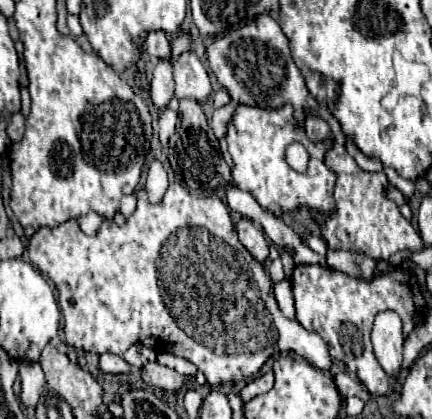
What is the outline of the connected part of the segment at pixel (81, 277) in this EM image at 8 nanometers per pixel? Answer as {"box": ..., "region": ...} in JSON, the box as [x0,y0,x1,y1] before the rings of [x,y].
{"box":[28,182,332,389],"region":[[[181,182],[180,185],[172,183],[160,203],[148,203],[148,197],[146,197],[144,189],[136,191],[136,201],[138,201],[136,211],[128,217],[124,227],[118,227],[113,220],[105,220],[94,235],[86,235],[80,229],[78,221],[70,219],[70,221],[66,221],[66,223],[62,223],[58,227],[40,227],[30,239],[28,255],[30,255],[32,265],[36,265],[42,273],[46,273],[54,281],[54,285],[58,289],[58,305],[60,305],[60,311],[64,315],[64,339],[66,339],[68,345],[72,345],[74,349],[84,349],[88,353],[98,353],[98,355],[104,353],[104,351],[112,351],[112,353],[122,355],[134,343],[142,343],[146,347],[152,347],[158,353],[162,353],[162,351],[170,353],[172,351],[174,355],[192,361],[206,375],[208,385],[214,387],[214,389],[222,387],[222,385],[228,387],[234,381],[244,381],[246,377],[256,375],[260,371],[260,367],[266,363],[266,359],[270,355],[278,353],[278,351],[294,351],[294,353],[302,355],[304,359],[308,359],[314,367],[318,367],[322,371],[328,371],[332,367],[328,347],[320,339],[320,335],[316,335],[312,331],[306,331],[304,327],[300,327],[300,323],[296,319],[286,319],[282,315],[282,311],[278,309],[278,303],[274,299],[272,281],[270,281],[268,273],[264,271],[262,263],[258,263],[248,253],[248,249],[238,241],[234,225],[230,221],[228,207],[218,197],[206,197],[206,199],[204,197],[192,197],[188,193],[186,185]]]}

